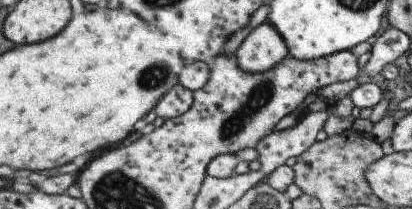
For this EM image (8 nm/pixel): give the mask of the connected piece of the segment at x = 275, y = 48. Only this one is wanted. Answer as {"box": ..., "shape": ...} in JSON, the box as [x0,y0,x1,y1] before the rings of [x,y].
{"box":[234,22,288,72],"shape":[[[263,22],[245,36],[234,52],[237,68],[242,72],[265,72],[288,55],[287,47],[279,32]]]}

